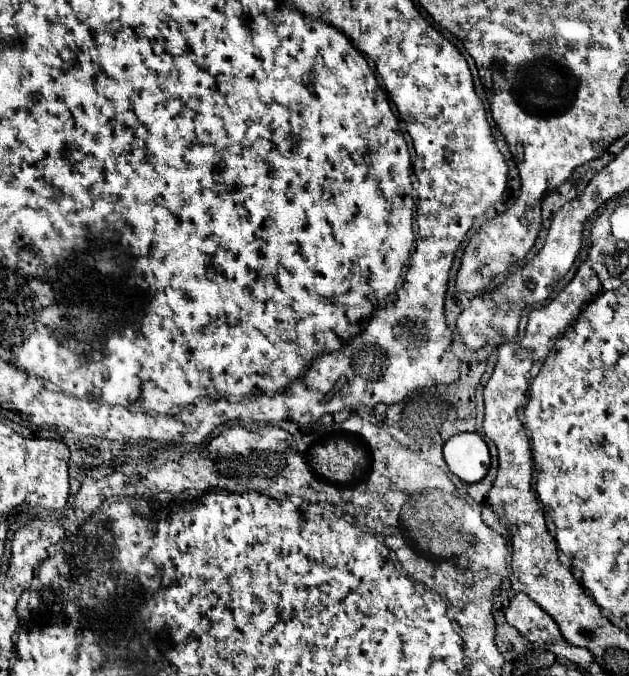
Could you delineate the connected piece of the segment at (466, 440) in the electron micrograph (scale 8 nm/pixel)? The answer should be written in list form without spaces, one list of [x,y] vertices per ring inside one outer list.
[[[462,432],[446,440],[444,460],[462,482],[480,482],[490,466],[488,446],[476,432]]]

